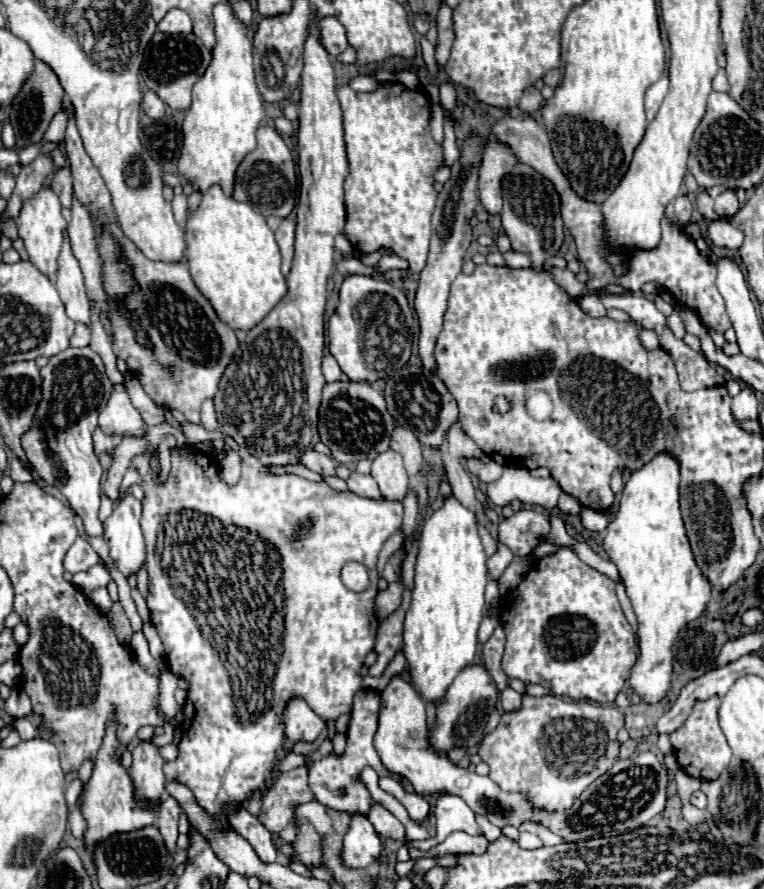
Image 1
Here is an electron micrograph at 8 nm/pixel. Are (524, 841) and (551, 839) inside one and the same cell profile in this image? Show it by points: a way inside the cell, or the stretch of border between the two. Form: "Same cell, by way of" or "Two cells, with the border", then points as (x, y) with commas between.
Two cells, with the border (520, 831), (534, 832), (535, 834), (538, 834), (541, 837), (541, 840), (543, 841), (543, 846)

